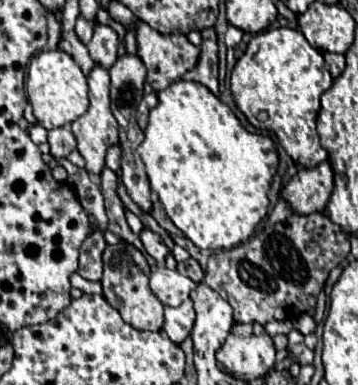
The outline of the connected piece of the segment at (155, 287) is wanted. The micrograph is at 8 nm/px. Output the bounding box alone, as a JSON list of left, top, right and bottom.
[150,267,196,307]

